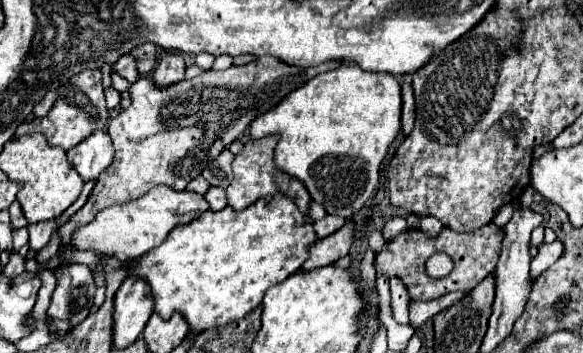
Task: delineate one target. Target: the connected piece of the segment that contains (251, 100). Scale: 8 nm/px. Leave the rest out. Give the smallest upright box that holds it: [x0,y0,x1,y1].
[58,56,342,266]

